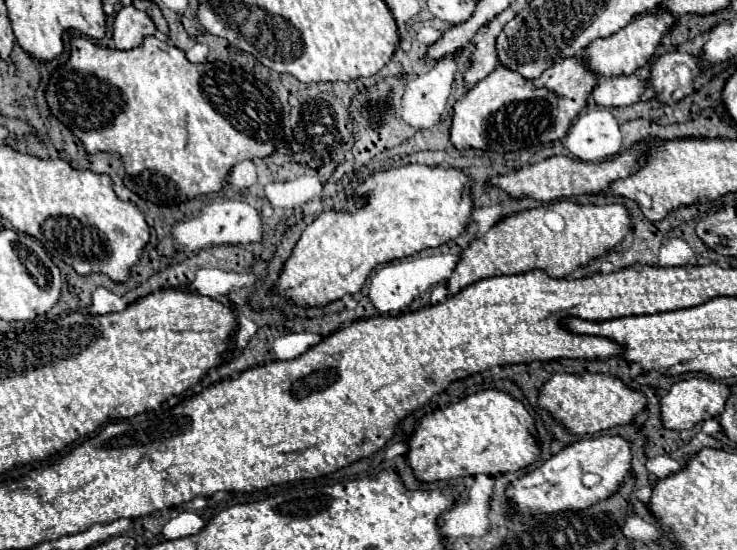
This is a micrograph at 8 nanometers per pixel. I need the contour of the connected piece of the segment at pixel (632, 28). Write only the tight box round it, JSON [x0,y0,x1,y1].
[582,7,676,77]

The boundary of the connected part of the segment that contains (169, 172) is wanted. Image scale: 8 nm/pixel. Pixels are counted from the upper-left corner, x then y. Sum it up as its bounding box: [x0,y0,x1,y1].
[46,37,284,205]

